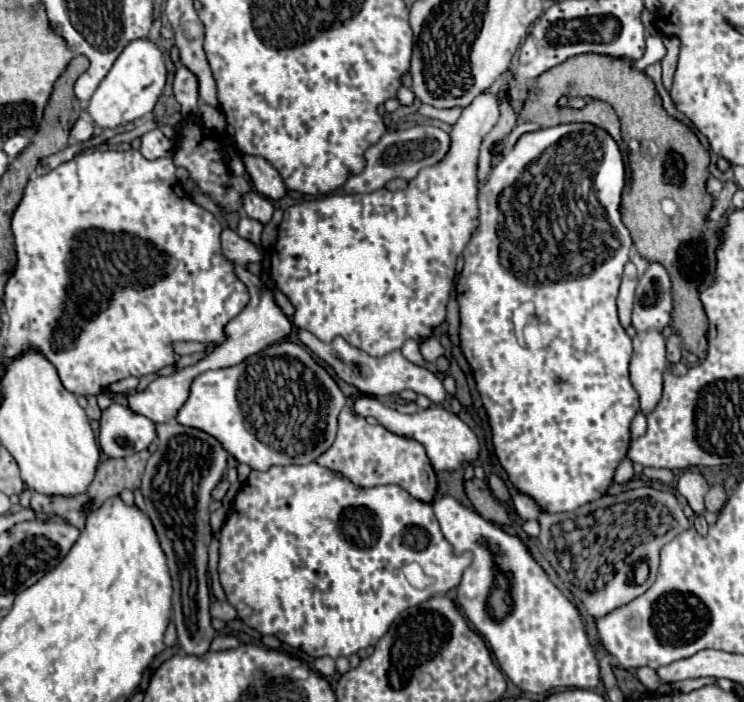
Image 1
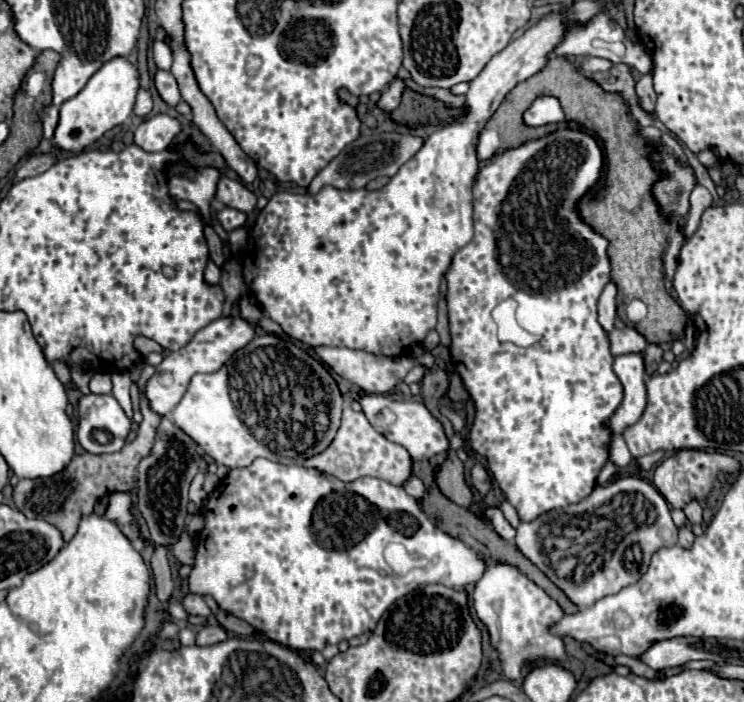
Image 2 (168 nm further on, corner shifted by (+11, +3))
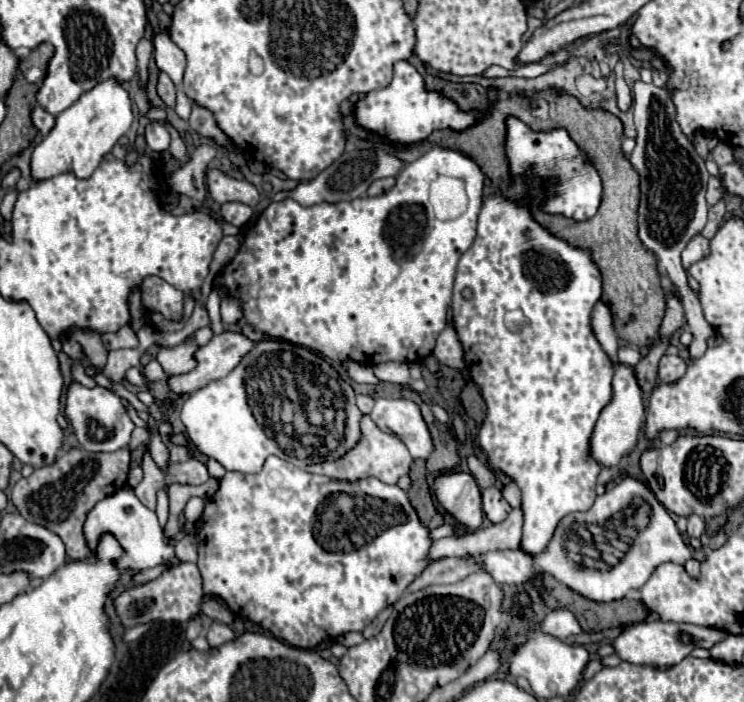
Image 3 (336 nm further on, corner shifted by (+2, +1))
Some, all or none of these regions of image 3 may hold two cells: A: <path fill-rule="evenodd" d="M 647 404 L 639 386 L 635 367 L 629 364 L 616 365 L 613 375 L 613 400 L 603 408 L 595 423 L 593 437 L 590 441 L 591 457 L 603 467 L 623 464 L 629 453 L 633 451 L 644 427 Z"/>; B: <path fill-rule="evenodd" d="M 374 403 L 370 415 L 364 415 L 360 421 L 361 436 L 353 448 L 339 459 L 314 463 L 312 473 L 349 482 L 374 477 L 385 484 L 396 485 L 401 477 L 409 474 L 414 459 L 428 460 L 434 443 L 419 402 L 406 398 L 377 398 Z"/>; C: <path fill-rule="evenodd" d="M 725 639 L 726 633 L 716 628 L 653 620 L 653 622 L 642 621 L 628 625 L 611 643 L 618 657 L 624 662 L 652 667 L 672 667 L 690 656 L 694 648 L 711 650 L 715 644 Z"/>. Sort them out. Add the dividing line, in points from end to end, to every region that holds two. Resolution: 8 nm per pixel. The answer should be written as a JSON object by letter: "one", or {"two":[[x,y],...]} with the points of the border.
{"A":"one","B":{"two":[[370,415],[369,417],[381,430],[391,432],[414,458]]},"C":"one"}

